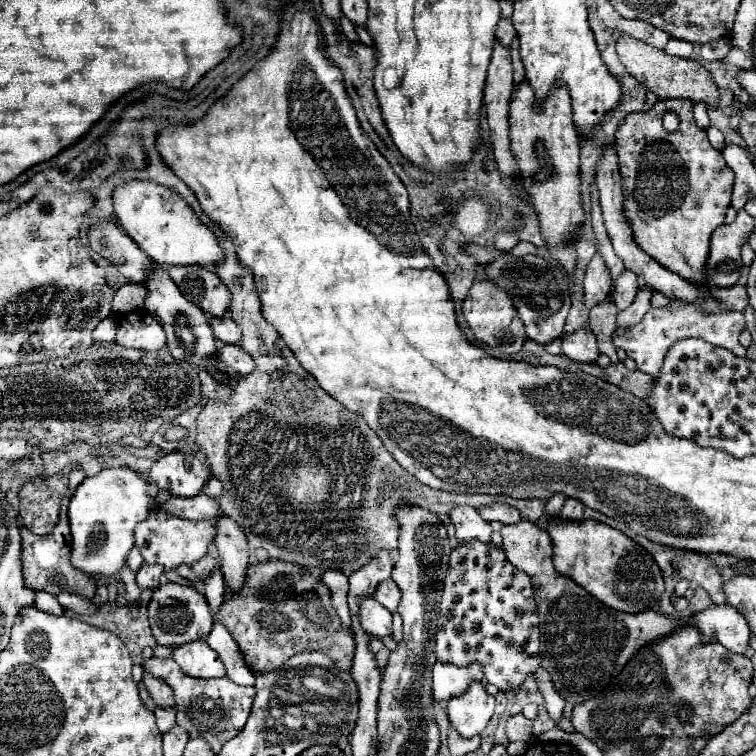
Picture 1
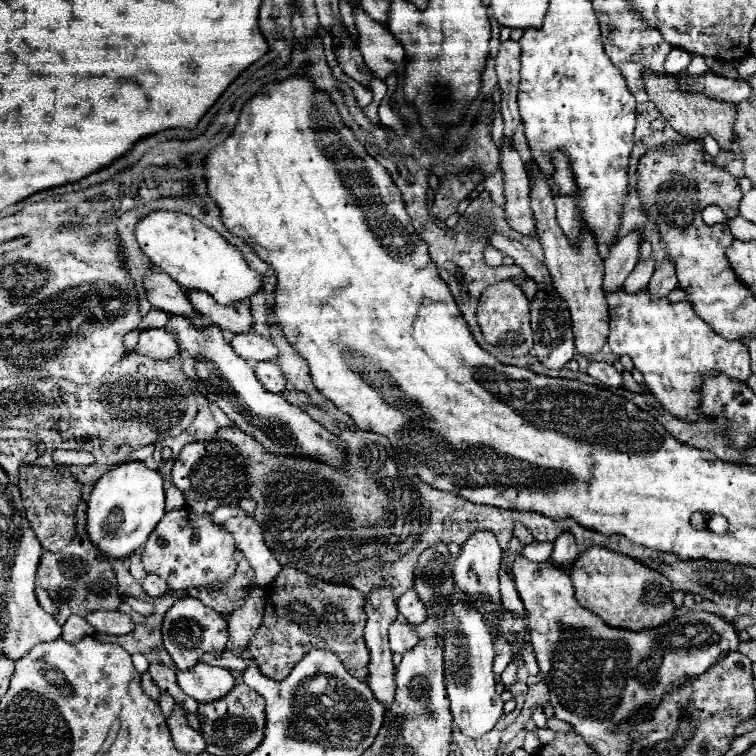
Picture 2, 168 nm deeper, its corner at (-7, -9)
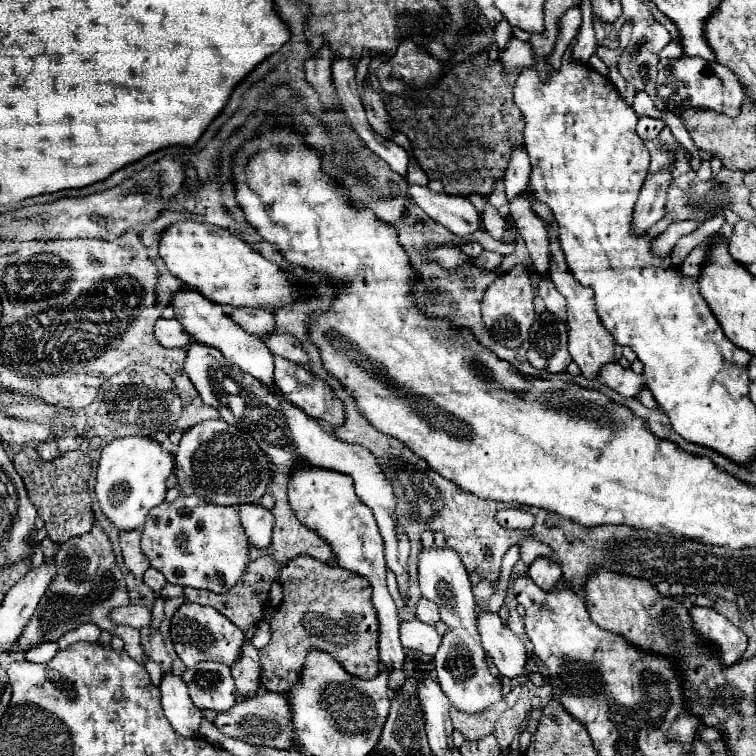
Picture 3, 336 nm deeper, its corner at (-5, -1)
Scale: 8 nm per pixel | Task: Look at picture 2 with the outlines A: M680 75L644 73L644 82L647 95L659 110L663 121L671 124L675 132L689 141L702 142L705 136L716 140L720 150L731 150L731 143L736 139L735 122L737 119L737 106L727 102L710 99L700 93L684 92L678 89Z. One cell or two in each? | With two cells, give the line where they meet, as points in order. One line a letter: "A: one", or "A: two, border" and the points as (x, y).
A: one

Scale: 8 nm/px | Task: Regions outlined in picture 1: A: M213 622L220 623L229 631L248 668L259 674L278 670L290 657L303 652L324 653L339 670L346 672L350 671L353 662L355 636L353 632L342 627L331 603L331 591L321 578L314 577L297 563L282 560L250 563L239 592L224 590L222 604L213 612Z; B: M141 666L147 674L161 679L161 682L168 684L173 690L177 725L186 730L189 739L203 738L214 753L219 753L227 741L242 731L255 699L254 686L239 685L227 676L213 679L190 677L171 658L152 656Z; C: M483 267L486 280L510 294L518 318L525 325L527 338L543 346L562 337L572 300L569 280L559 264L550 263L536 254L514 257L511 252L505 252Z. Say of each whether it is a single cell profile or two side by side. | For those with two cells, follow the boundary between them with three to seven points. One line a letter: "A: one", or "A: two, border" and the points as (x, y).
A: one
B: one
C: one

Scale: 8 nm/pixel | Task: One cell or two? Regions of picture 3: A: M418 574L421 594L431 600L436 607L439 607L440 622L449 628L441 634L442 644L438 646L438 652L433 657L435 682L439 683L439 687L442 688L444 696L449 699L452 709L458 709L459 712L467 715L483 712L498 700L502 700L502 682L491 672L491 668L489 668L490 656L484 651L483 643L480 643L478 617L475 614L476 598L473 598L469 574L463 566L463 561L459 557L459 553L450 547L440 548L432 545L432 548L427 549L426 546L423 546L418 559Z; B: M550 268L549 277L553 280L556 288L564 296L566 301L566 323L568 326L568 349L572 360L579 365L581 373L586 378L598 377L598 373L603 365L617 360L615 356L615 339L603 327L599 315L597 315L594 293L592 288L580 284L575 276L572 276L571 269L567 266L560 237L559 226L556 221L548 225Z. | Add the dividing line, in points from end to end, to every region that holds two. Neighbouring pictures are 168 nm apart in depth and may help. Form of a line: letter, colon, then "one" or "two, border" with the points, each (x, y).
A: one
B: one

